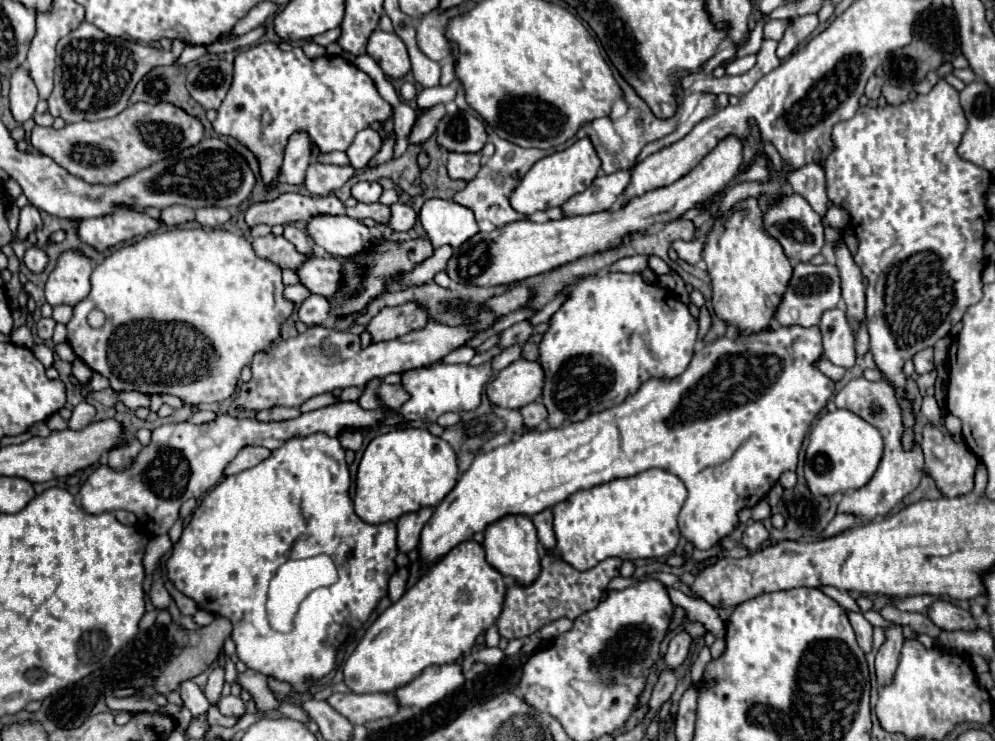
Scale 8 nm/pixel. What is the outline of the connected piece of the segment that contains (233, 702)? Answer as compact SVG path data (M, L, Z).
M222 696L216 702L216 708L224 714L224 716L242 716L244 714L244 702L238 696Z

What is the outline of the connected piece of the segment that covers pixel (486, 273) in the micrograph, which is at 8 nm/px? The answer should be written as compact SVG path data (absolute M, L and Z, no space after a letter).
M726 136L688 176L682 176L680 180L676 180L676 184L670 184L668 188L658 188L656 192L648 192L648 196L640 196L640 200L632 200L628 208L620 208L616 214L596 212L588 216L550 220L544 224L520 220L498 228L494 234L478 232L454 250L452 258L448 260L446 274L454 282L470 286L510 286L514 282L546 274L586 254L604 252L612 246L618 246L632 232L640 232L652 224L668 224L678 220L686 210L722 190L738 174L742 162L744 142L736 136Z

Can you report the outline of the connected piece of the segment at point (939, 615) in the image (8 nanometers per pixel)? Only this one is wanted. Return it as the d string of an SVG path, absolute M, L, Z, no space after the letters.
M936 600L928 606L928 618L942 630L978 628L968 610L962 610L960 606L944 600Z

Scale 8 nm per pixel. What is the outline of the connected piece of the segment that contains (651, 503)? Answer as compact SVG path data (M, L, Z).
M660 468L576 492L552 508L556 550L576 570L590 570L610 556L626 560L666 556L680 540L676 522L684 500L684 482Z

